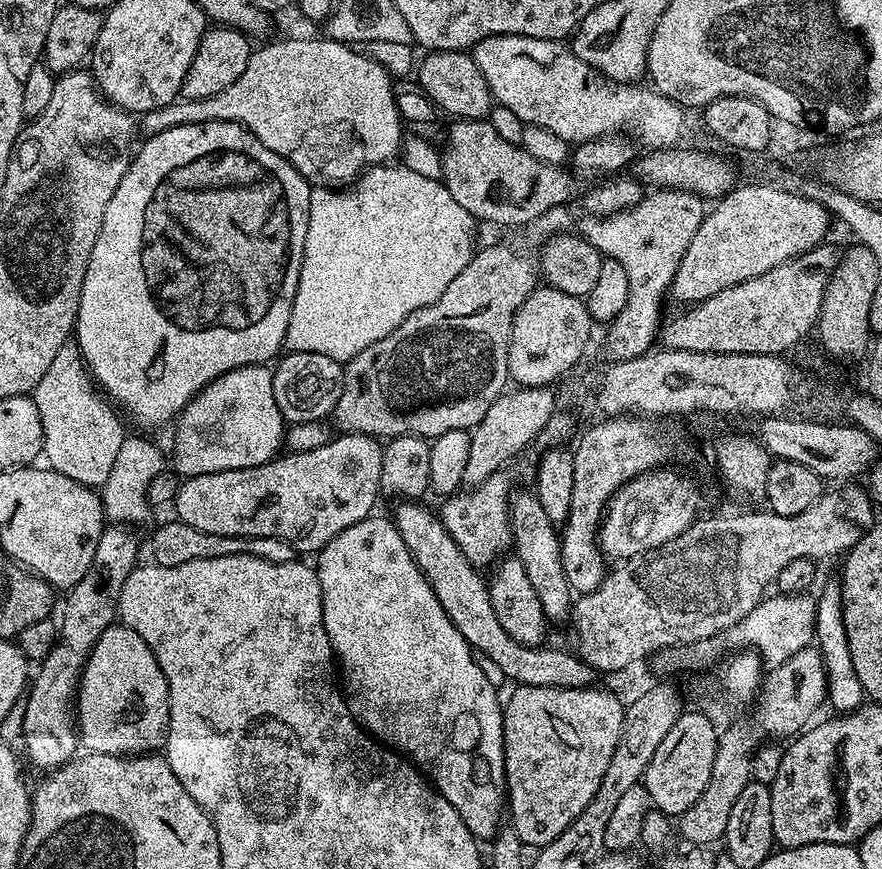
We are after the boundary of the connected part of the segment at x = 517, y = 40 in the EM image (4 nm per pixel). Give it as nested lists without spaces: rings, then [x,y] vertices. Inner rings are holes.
[[[488,36],[477,42],[470,55],[478,70],[482,70],[482,78],[486,78],[493,101],[499,107],[514,110],[525,126],[532,127],[533,124],[536,128],[545,128],[558,139],[569,140],[569,145],[585,144],[587,140],[613,134],[627,134],[650,150],[677,147],[683,141],[686,114],[681,105],[651,87],[642,88],[636,82],[618,84],[599,75],[596,69],[575,56],[567,43],[529,36]]]

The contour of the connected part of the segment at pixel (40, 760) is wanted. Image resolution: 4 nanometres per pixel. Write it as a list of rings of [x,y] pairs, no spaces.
[[[109,523],[98,540],[98,550],[94,550],[94,562],[90,570],[86,570],[82,582],[67,589],[68,601],[64,604],[64,617],[58,620],[56,645],[39,665],[40,673],[37,676],[35,673],[22,704],[22,744],[28,747],[28,756],[36,768],[55,770],[77,755],[78,733],[74,705],[76,690],[80,687],[80,672],[98,638],[102,638],[111,624],[117,623],[120,595],[126,578],[137,567],[136,555],[140,552],[140,540],[132,532],[135,531],[131,527]]]

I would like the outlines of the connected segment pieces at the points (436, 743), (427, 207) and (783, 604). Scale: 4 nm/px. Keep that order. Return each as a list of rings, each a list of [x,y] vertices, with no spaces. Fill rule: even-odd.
[[[373,514],[364,520],[354,522],[354,526],[346,526],[342,534],[338,534],[326,547],[320,549],[315,557],[314,567],[318,574],[318,582],[322,586],[322,618],[326,626],[326,634],[332,643],[332,651],[338,661],[339,671],[342,673],[342,691],[344,699],[348,701],[350,714],[369,736],[411,760],[428,777],[432,787],[442,794],[442,798],[446,798],[446,802],[450,802],[450,806],[458,810],[462,822],[466,822],[466,826],[472,831],[477,841],[491,841],[502,827],[500,819],[503,816],[505,819],[506,816],[502,700],[496,697],[496,688],[492,685],[491,678],[484,673],[485,665],[478,659],[477,653],[466,642],[466,638],[458,634],[458,626],[450,622],[446,610],[442,610],[442,602],[438,602],[430,582],[414,562],[412,552],[406,546],[406,542],[402,542],[402,534],[398,534],[395,523],[389,517],[387,520],[384,516]]]
[[[400,162],[378,164],[375,168],[369,168],[351,186],[343,190],[333,190],[328,186],[313,187],[310,194],[310,210],[308,211],[308,229],[306,230],[306,242],[304,243],[304,257],[302,258],[302,270],[298,278],[298,290],[294,294],[294,306],[290,314],[290,322],[286,330],[284,348],[288,352],[313,352],[314,354],[326,354],[326,358],[334,358],[341,362],[353,360],[366,346],[374,346],[382,338],[386,338],[404,319],[414,310],[425,308],[434,303],[466,270],[466,266],[474,255],[472,248],[472,235],[478,227],[477,221],[469,212],[462,210],[458,202],[454,202],[454,194],[450,194],[448,187],[434,178],[426,178],[417,171],[410,170]]]
[[[768,594],[742,622],[728,629],[726,639],[732,650],[754,650],[769,669],[774,669],[813,643],[815,627],[816,606],[811,595]]]

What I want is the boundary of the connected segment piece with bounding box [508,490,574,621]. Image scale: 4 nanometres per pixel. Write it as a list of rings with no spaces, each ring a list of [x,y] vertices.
[[[517,491],[511,497],[508,510],[509,522],[512,523],[512,541],[514,543],[514,556],[522,562],[526,570],[526,578],[534,585],[538,594],[538,602],[542,602],[542,610],[553,621],[560,620],[569,615],[574,607],[574,593],[568,585],[568,579],[562,566],[560,553],[560,536],[557,525],[546,518],[546,510],[542,510],[542,502],[538,502],[535,491]]]

